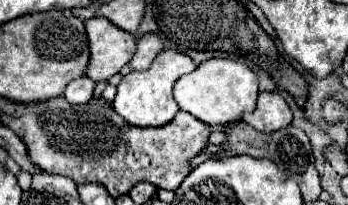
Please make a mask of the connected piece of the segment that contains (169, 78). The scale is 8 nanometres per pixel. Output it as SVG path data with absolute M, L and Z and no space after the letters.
M165 49L161 51L149 69L145 71L131 71L121 79L117 85L117 95L113 99L113 109L125 117L129 125L135 127L161 127L167 125L179 111L177 101L173 99L173 85L179 75L191 73L197 65L189 55L183 55L179 51Z

